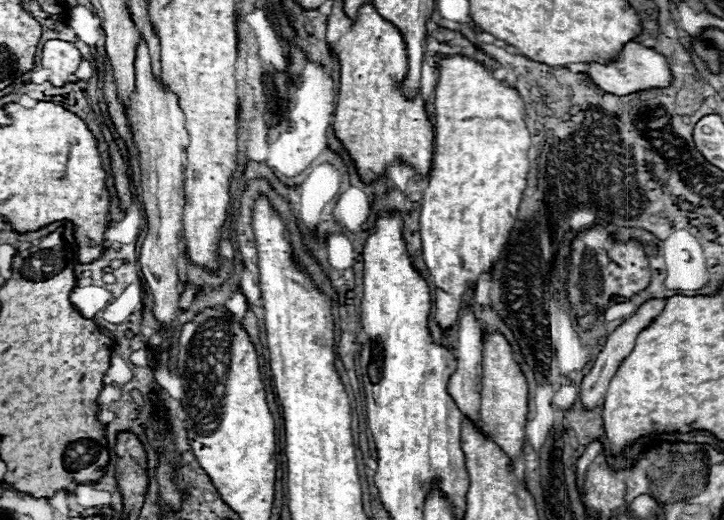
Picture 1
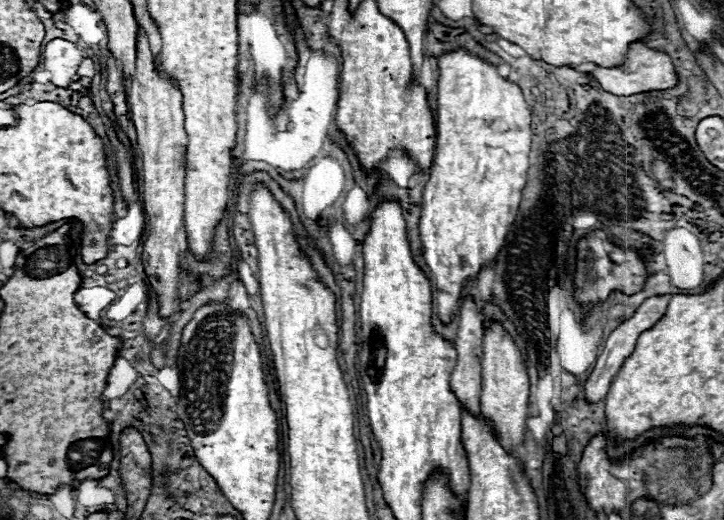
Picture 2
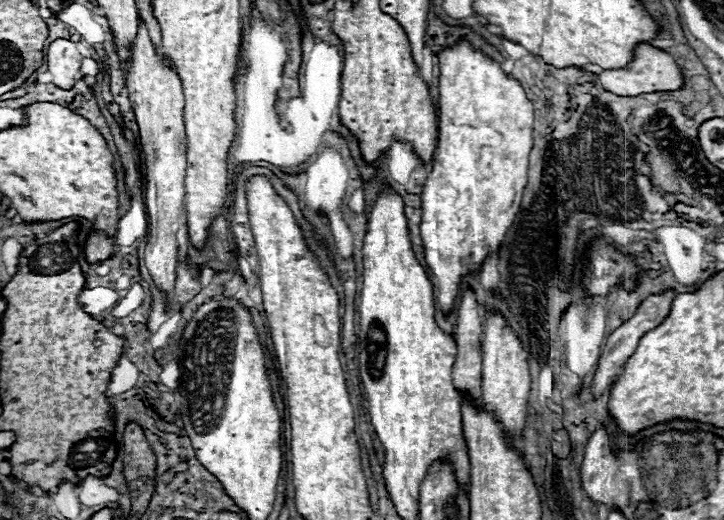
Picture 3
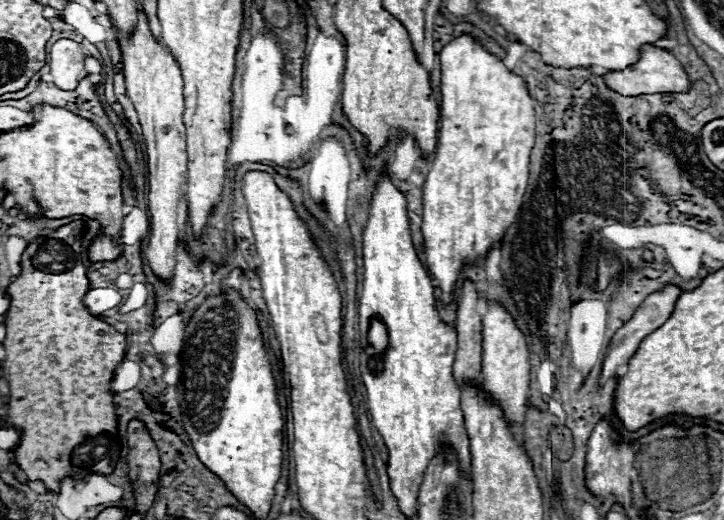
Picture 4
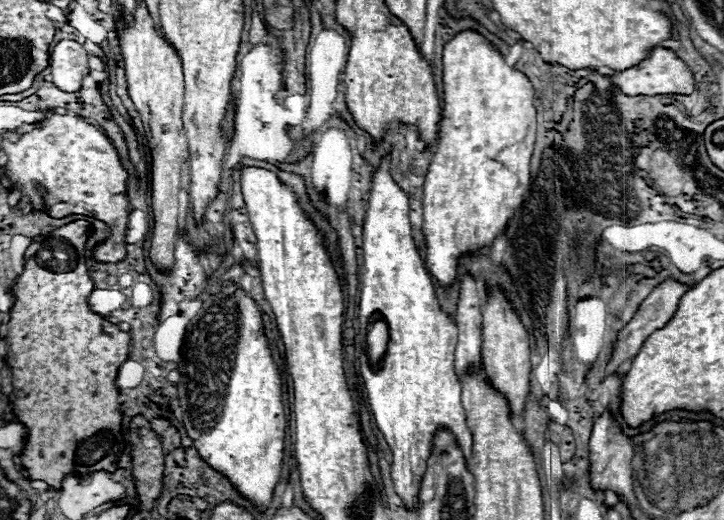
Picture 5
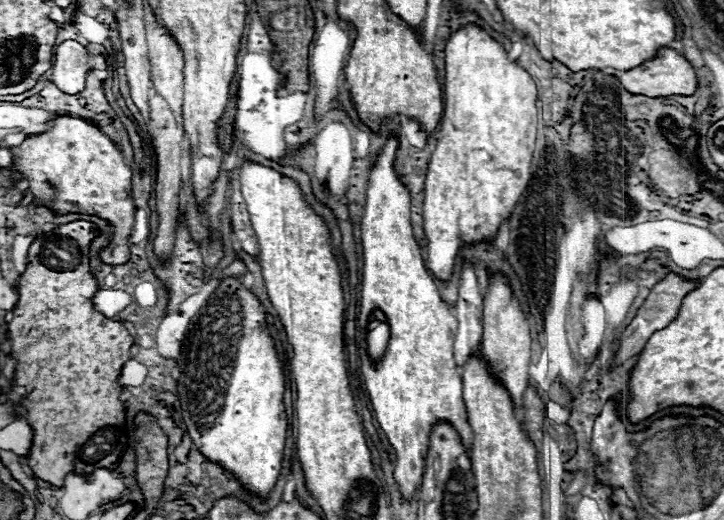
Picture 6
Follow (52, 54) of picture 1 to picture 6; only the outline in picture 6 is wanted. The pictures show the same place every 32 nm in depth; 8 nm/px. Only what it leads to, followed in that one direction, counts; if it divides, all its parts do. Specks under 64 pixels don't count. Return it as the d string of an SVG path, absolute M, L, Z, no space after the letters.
M64 40L54 48L52 82L68 94L78 94L84 90L86 76L90 72L88 50L76 40Z

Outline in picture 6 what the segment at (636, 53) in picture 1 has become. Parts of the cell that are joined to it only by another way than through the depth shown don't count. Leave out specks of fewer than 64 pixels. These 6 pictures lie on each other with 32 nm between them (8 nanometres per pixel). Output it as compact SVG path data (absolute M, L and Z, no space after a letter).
M662 48L662 50L658 50L656 58L646 60L646 62L642 62L636 68L624 70L618 76L618 82L622 84L622 88L626 92L630 92L630 94L644 94L644 96L650 96L650 98L672 96L672 94L690 96L690 94L696 92L696 84L698 84L694 68L676 50L672 50L672 48Z

